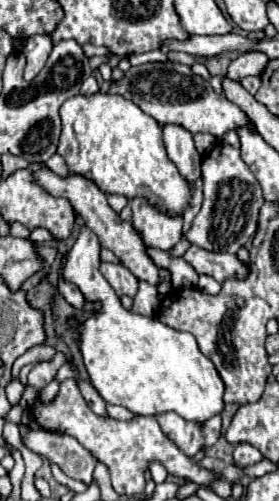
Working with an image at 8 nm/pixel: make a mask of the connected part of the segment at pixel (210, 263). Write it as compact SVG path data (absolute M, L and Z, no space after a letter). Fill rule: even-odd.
M191 246L183 258L199 272L199 274L209 274L217 282L225 282L229 278L239 278L245 280L249 276L249 264L241 262L237 254L229 252L209 252L199 246Z

